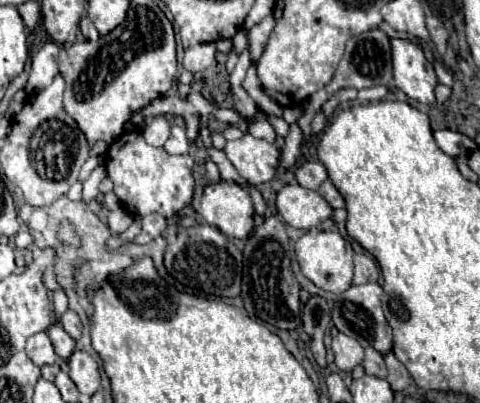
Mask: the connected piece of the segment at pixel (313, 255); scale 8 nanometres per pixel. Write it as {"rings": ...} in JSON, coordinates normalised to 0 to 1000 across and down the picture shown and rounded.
{"rings":[[[638,573],[617,598],[617,643],[625,653],[629,677],[667,717],[688,727],[713,727],[733,707],[738,623],[725,593],[717,593],[704,573]]]}

